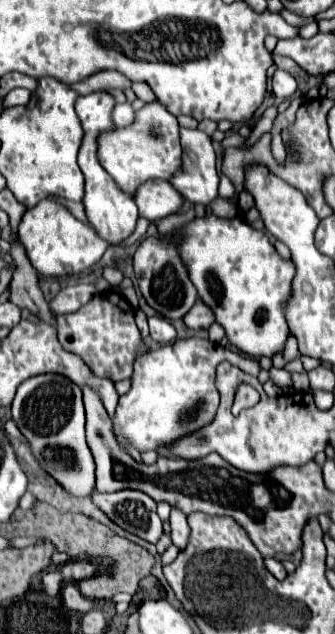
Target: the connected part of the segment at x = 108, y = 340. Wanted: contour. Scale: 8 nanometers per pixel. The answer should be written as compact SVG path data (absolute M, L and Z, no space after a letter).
M114 290L96 294L88 304L72 314L60 314L58 340L66 350L82 356L96 376L110 378L112 382L130 378L134 360L148 352L148 346L144 344L134 322L134 308L120 292Z

